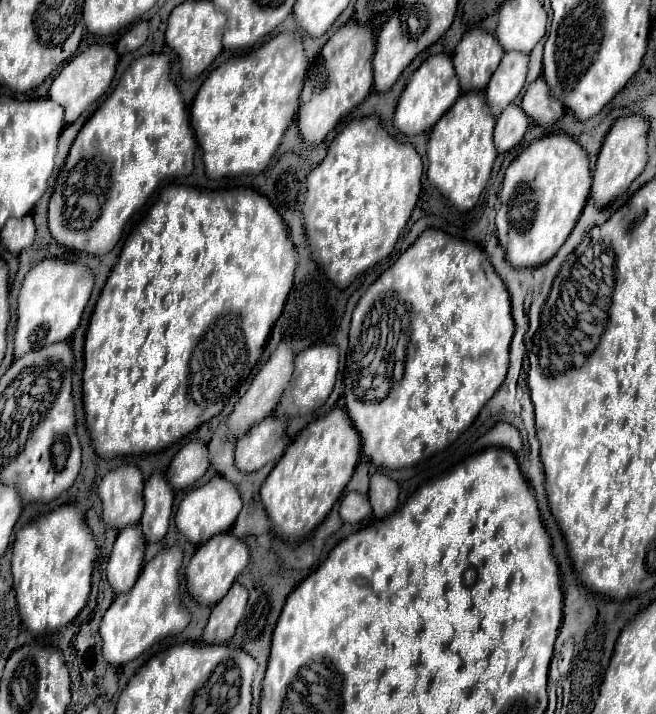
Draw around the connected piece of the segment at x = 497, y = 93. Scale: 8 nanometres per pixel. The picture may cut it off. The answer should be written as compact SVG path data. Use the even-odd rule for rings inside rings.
M506 52L498 70L486 86L486 100L492 114L498 116L520 94L528 72L528 56L518 52Z

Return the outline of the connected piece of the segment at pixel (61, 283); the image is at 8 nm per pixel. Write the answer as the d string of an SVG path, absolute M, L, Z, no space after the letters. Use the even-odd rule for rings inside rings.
M46 258L34 264L20 288L20 318L14 336L16 358L34 348L44 348L48 344L68 340L80 324L92 286L94 286L94 276L82 262Z

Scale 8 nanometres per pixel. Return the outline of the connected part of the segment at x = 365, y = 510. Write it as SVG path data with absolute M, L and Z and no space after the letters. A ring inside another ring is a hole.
M348 492L340 502L340 518L348 524L356 524L372 512L368 498L358 492Z

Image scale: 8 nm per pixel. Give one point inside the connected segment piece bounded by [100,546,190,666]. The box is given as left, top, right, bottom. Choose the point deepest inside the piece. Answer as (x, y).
(152, 610)

